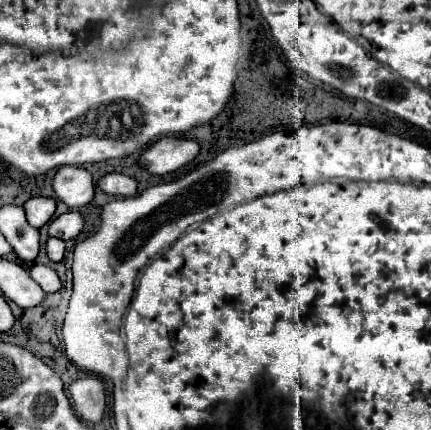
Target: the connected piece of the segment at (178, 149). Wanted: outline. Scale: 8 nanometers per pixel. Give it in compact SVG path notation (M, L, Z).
M162 137L160 141L150 145L142 153L140 163L152 175L166 175L166 173L172 173L172 171L188 165L198 153L200 153L200 145L192 139Z

